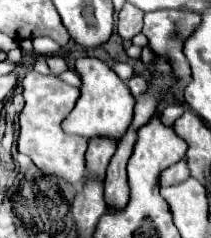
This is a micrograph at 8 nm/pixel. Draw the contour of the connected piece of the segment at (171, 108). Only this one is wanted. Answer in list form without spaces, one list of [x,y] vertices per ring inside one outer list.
[[[167,105],[160,113],[161,121],[164,125],[172,126],[174,122],[183,114],[182,105]]]

